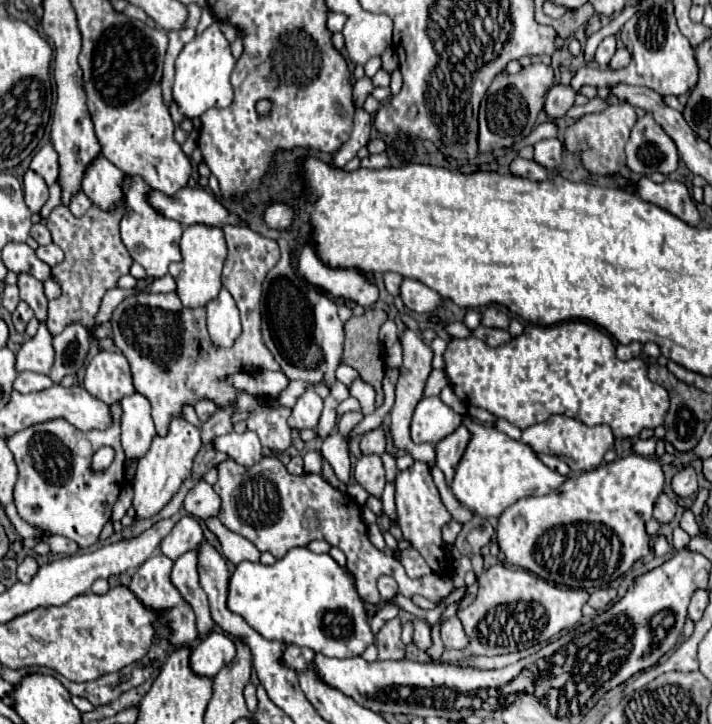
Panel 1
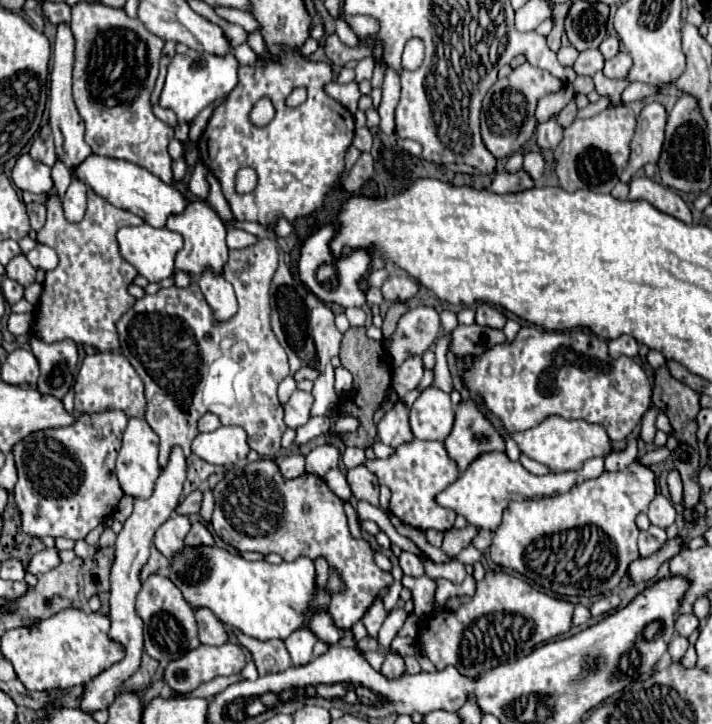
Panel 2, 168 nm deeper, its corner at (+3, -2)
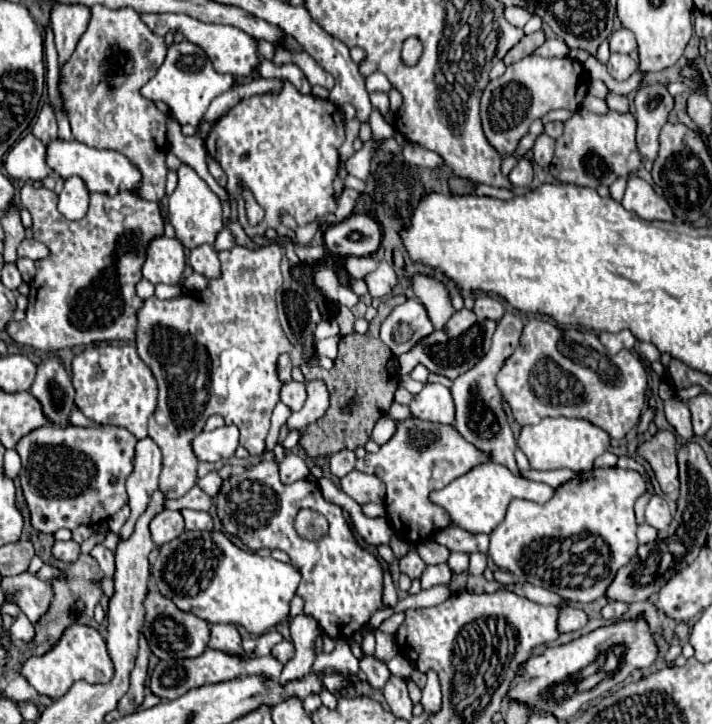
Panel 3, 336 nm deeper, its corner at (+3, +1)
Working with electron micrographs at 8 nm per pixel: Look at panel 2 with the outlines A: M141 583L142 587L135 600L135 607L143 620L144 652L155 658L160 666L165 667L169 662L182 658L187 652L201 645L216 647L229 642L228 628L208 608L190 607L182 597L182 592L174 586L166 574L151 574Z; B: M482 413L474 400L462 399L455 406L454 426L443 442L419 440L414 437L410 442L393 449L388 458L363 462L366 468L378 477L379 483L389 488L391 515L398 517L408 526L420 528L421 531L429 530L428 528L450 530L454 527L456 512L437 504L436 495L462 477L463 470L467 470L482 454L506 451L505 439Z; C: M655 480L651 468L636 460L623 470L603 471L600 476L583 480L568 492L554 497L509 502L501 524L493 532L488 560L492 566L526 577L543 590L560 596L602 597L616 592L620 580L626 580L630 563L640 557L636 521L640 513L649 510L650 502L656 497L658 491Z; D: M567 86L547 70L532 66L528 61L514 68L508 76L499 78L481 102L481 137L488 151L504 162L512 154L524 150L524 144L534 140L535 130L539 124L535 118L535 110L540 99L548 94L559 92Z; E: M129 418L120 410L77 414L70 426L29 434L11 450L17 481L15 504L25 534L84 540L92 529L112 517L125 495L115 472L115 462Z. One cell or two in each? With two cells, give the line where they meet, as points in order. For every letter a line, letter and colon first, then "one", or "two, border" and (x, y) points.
A: two, border (195, 609), (193, 613), (198, 627), (198, 639), (201, 644)
B: two, border (443, 442), (449, 457), (462, 471)
C: one
D: one
E: one

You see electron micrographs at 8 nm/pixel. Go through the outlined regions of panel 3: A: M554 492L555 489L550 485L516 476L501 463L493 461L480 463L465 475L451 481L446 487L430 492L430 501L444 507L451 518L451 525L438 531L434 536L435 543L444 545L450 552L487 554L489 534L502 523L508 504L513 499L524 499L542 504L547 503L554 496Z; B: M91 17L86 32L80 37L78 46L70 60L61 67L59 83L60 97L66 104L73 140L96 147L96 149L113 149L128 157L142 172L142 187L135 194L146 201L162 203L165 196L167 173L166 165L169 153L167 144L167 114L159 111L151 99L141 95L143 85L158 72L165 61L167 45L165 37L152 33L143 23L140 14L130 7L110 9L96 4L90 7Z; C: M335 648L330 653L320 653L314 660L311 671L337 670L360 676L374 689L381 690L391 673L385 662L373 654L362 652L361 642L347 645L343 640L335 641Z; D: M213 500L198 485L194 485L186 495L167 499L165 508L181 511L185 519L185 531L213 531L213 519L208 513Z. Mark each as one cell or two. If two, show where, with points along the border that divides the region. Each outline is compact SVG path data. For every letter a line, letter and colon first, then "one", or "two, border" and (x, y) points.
A: two, border (451, 524), (455, 524), (470, 532), (485, 532), (488, 534)
B: one
C: two, border (351, 645), (351, 653), (358, 662), (360, 674)
D: two, border (181, 512), (185, 508), (207, 512)

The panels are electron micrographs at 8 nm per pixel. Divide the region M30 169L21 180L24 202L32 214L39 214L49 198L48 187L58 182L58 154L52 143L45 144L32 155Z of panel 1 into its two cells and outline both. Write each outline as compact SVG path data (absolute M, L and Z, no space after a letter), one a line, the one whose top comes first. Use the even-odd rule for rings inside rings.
M52 143L45 144L37 153L34 153L30 163L31 171L35 172L35 174L40 174L48 187L58 182L58 154Z
M29 169L21 180L24 190L24 202L32 214L39 214L49 198L49 189L40 174Z

